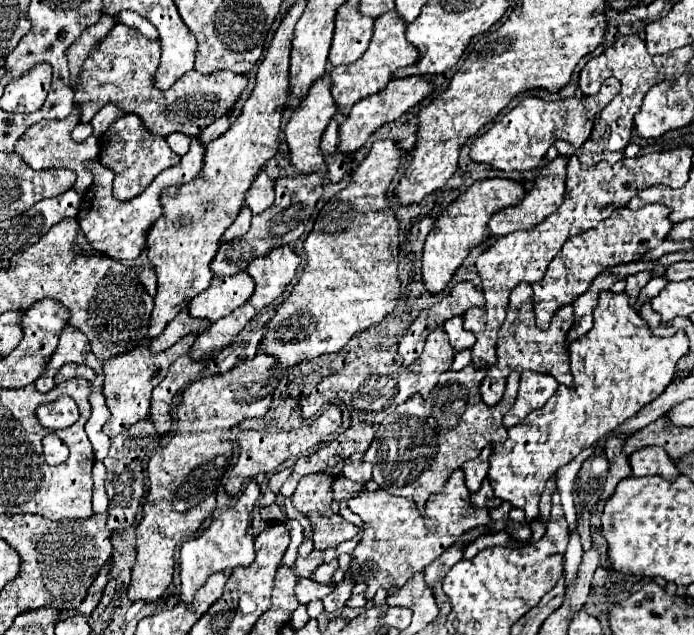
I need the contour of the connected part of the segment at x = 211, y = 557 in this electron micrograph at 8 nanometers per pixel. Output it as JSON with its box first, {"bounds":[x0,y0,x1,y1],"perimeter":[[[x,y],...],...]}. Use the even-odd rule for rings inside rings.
{"bounds":[181,480,259,602],"perimeter":[[[255,480],[247,482],[245,490],[241,492],[237,504],[233,508],[223,510],[217,518],[211,520],[209,528],[205,528],[199,536],[183,542],[181,546],[181,600],[191,602],[197,588],[205,584],[205,580],[213,572],[231,572],[235,566],[249,566],[253,562],[253,530],[251,530],[251,510],[259,498],[259,484]]]}

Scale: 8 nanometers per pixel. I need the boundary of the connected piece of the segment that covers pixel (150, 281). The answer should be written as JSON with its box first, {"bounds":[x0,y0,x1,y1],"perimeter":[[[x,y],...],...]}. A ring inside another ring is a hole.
{"bounds":[139,268,157,296],"perimeter":[[[145,268],[145,270],[139,274],[139,280],[141,280],[141,284],[147,288],[147,292],[149,292],[151,296],[155,296],[155,288],[157,288],[155,270],[153,270],[153,268]]]}

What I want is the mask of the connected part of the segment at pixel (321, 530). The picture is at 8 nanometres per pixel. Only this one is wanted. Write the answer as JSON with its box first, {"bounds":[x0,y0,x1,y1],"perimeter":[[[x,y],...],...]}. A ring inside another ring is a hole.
{"bounds":[291,474,359,550],"perimeter":[[[309,474],[309,476],[301,478],[301,482],[297,484],[297,490],[295,490],[293,496],[291,496],[293,506],[295,506],[303,516],[307,516],[307,518],[313,522],[313,542],[315,542],[315,548],[317,548],[317,550],[335,548],[335,546],[339,546],[341,542],[351,540],[351,538],[357,534],[357,530],[359,530],[355,524],[345,522],[341,516],[333,514],[333,510],[331,510],[331,502],[333,502],[331,484],[333,484],[333,476],[327,476],[327,474]]]}

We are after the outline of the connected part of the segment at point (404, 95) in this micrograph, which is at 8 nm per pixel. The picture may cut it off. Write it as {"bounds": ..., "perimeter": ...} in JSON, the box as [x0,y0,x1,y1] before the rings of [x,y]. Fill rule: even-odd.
{"bounds":[337,76,433,154],"perimeter":[[[407,76],[407,78],[395,78],[395,80],[391,80],[385,86],[385,90],[359,100],[351,108],[351,112],[343,120],[343,124],[339,126],[339,144],[337,144],[337,150],[343,152],[343,154],[351,154],[351,152],[359,150],[377,128],[381,128],[387,122],[397,120],[409,108],[413,108],[415,104],[419,104],[431,90],[433,90],[433,84],[429,82],[429,78],[425,78],[425,76]]]}

